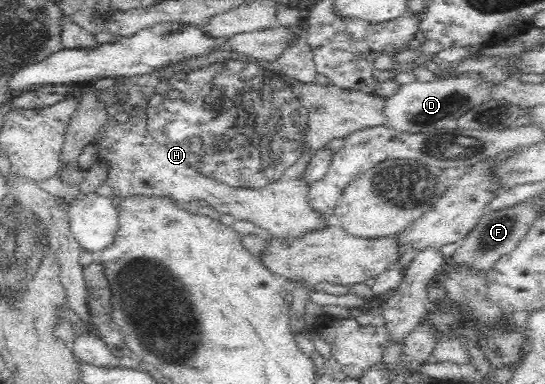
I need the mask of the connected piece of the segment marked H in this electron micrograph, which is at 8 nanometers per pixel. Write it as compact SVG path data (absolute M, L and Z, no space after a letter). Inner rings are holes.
M213 48L205 54L185 56L183 60L177 60L177 63L169 67L157 68L156 71L143 76L117 77L121 82L118 86L96 96L97 101L106 104L108 114L105 124L93 136L93 141L97 142L97 156L109 166L109 175L105 183L111 187L113 196L125 199L132 196L163 197L171 199L177 205L192 200L205 201L217 212L231 215L236 220L249 219L257 229L264 228L277 238L297 238L301 234L325 227L307 201L309 187L299 179L311 157L325 148L330 140L345 138L357 130L385 123L385 115L381 111L384 100L377 96L341 89L330 83L326 86L317 81L307 84L281 74L276 63L251 59L250 56L238 54L227 48ZM115 93L125 94L125 102L118 105ZM299 124L303 128L307 124L307 132L303 134L303 154L271 154L271 138L277 136L281 128L283 132L285 128L289 132L291 128L295 130L295 126L299 128ZM289 160L293 166L287 170L285 162L289 164ZM267 184L273 188L253 190L230 187Z

